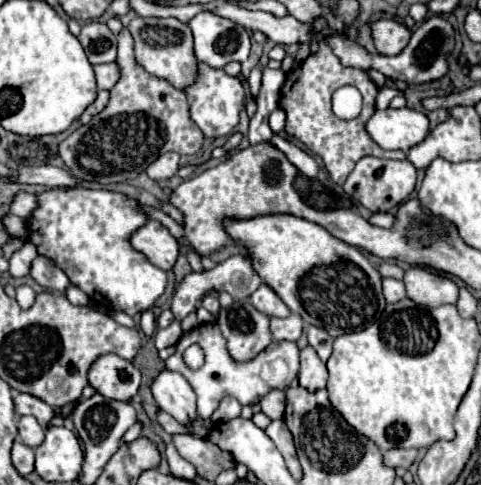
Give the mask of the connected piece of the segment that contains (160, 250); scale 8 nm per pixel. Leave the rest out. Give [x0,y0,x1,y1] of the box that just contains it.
[128,221,180,271]

